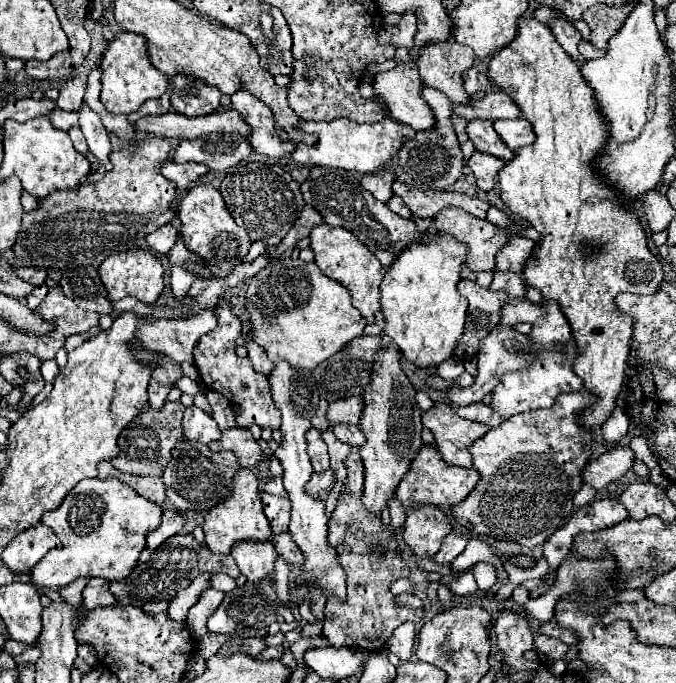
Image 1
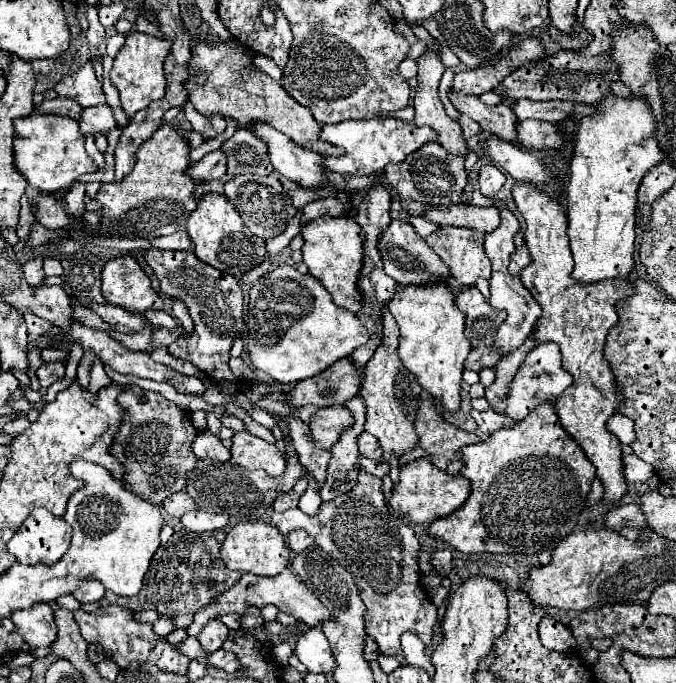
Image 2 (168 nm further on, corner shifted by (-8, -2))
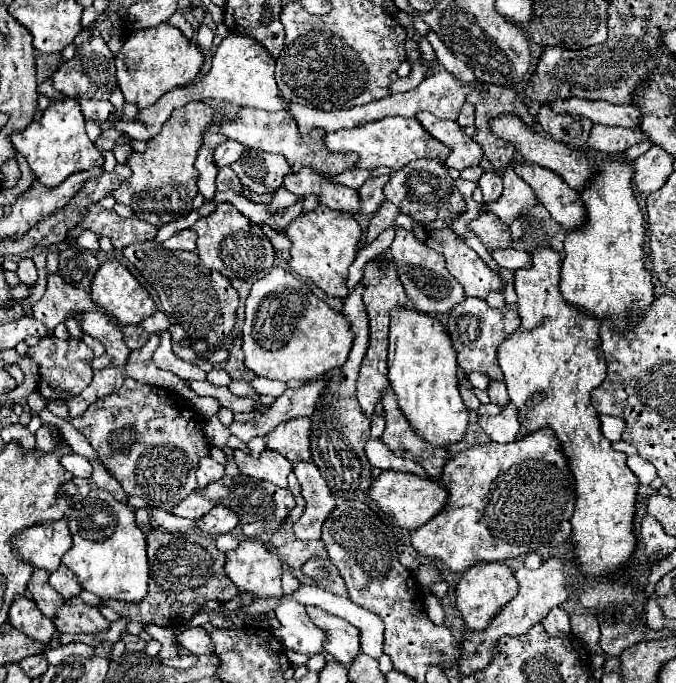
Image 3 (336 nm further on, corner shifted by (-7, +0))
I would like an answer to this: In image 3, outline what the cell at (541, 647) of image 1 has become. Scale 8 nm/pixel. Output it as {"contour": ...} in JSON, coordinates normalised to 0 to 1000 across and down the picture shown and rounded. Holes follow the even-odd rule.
{"contour":[[[830,889],[815,892],[815,895],[803,903],[800,915],[806,918],[806,924],[809,924],[815,933],[830,933],[830,930],[839,930],[839,927],[845,924],[842,900],[839,900]]]}

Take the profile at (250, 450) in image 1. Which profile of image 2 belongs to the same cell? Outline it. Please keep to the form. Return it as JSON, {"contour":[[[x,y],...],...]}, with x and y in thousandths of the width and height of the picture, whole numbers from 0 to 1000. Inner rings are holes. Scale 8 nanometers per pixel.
{"contour":[[[352,631],[343,640],[343,675],[364,687],[391,687],[399,698],[414,698],[423,687],[423,675],[408,652],[367,634]]]}

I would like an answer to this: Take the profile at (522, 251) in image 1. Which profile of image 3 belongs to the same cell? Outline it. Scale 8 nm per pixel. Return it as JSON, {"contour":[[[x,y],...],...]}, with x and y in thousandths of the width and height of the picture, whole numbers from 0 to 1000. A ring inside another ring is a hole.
{"contour":[[[735,365],[726,370],[729,382],[738,391],[750,391],[753,397],[765,397],[771,391],[786,388],[786,373],[780,367],[765,367],[765,365]]]}

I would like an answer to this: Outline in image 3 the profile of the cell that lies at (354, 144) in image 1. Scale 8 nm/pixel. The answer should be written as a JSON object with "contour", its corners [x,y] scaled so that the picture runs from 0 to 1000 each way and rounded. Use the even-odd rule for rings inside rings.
{"contour":[[[570,171],[561,177],[552,177],[546,183],[528,186],[528,189],[504,189],[481,198],[481,215],[493,224],[513,224],[522,221],[531,227],[531,247],[555,247],[555,245],[578,245],[593,247],[611,233],[649,233],[652,242],[658,242],[658,233],[664,230],[664,215],[638,201],[629,186],[614,174],[602,171]]]}

